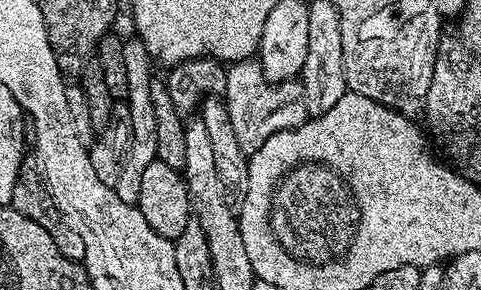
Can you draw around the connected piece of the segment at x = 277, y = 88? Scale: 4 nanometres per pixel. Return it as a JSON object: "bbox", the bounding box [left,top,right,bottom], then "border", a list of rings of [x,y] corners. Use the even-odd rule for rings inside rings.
{"bbox":[221,59,308,155],"border":[[[248,59],[246,61],[232,61],[226,66],[227,78],[221,97],[227,102],[229,111],[229,123],[233,127],[233,135],[237,135],[237,143],[243,148],[244,154],[250,155],[260,149],[273,135],[277,135],[286,129],[295,129],[308,120],[307,108],[303,95],[302,84],[298,80],[293,81],[267,81],[263,69],[258,60]]]}

